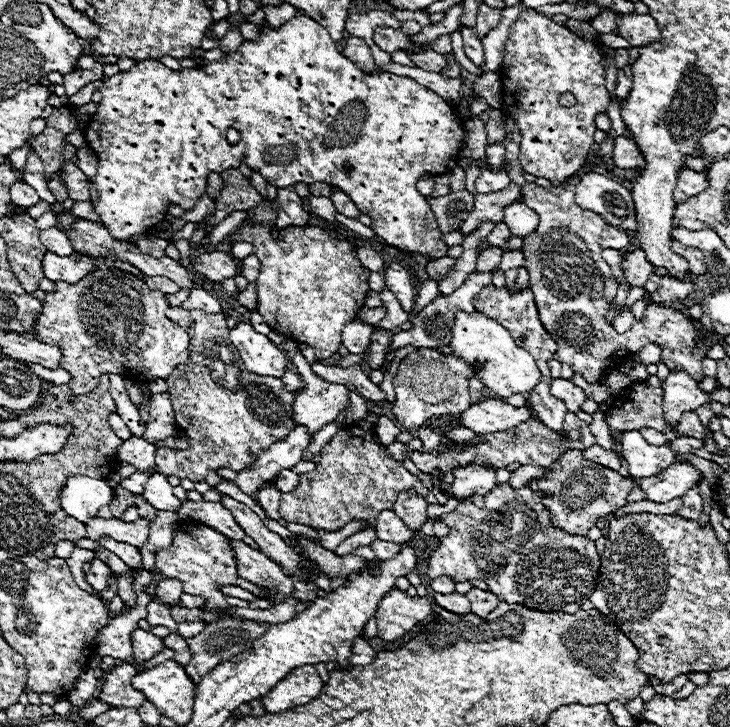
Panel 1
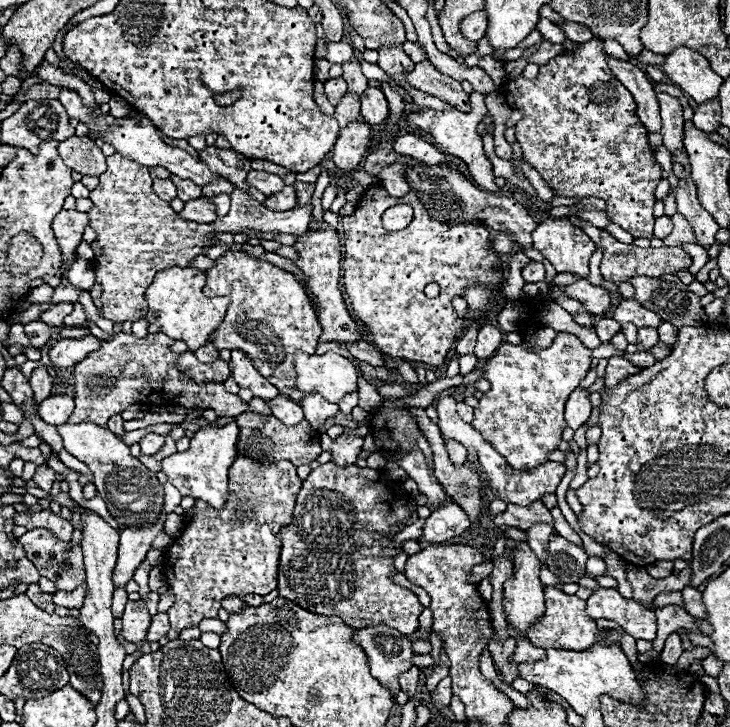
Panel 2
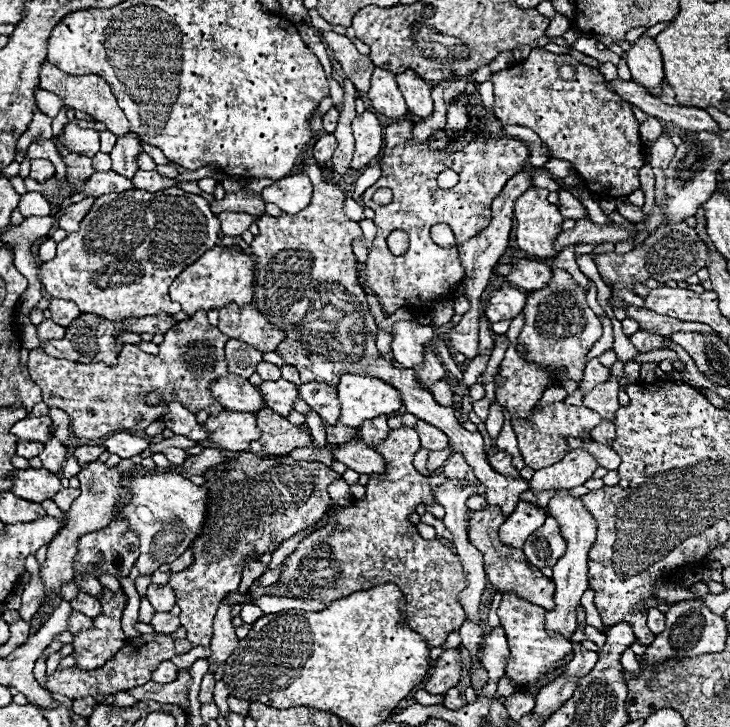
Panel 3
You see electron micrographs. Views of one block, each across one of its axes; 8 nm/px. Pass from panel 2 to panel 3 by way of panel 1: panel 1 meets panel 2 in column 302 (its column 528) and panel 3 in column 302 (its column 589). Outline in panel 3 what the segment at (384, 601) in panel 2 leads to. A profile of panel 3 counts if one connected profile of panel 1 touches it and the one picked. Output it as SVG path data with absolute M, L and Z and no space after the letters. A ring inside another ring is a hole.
M400 426L396 430L390 430L386 440L376 444L374 450L384 458L386 462L386 472L384 476L372 476L370 482L366 484L366 496L364 500L352 498L348 506L338 508L332 512L332 506L328 508L328 522L308 534L296 550L284 558L282 562L282 572L278 578L280 586L286 586L286 590L292 596L302 596L308 600L322 600L322 602L332 602L338 598L346 598L352 592L368 590L380 584L396 584L406 598L406 622L408 628L414 630L416 634L422 634L426 638L426 644L430 648L438 648L446 642L446 636L460 628L466 620L466 614L462 606L458 604L458 594L464 588L464 574L462 574L462 564L460 558L440 544L440 540L426 540L418 534L416 526L410 524L410 516L414 514L414 508L418 504L434 504L432 488L440 486L446 476L436 474L436 476L422 476L413 466L414 454L420 448L420 440L414 428Z

